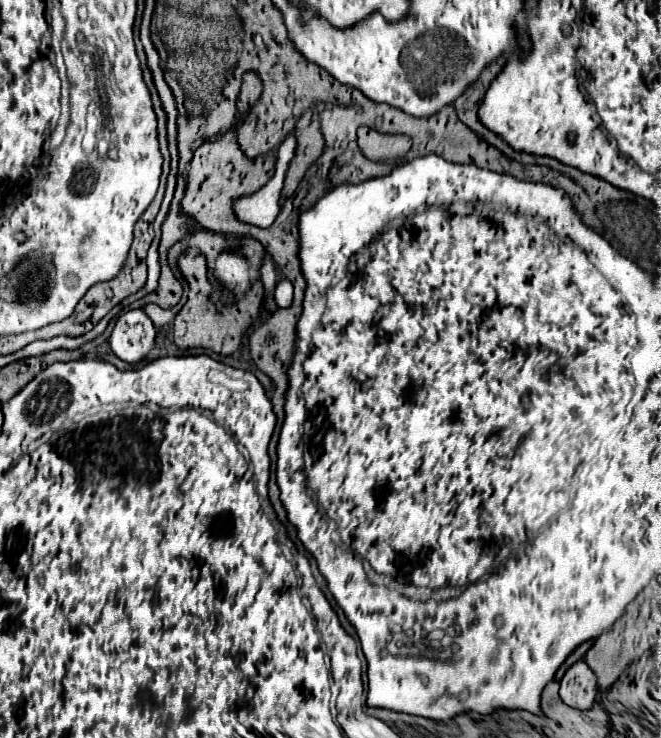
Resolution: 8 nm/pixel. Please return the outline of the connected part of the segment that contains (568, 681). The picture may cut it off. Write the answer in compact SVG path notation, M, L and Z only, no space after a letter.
M583 660L575 662L561 678L559 696L567 706L587 710L595 702L595 692L597 692L595 674L589 670L589 666Z

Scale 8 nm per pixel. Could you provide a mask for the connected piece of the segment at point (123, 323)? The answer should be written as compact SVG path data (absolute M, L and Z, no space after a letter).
M131 310L119 316L113 334L111 334L111 350L125 362L141 362L155 346L157 328L151 318L143 310Z

